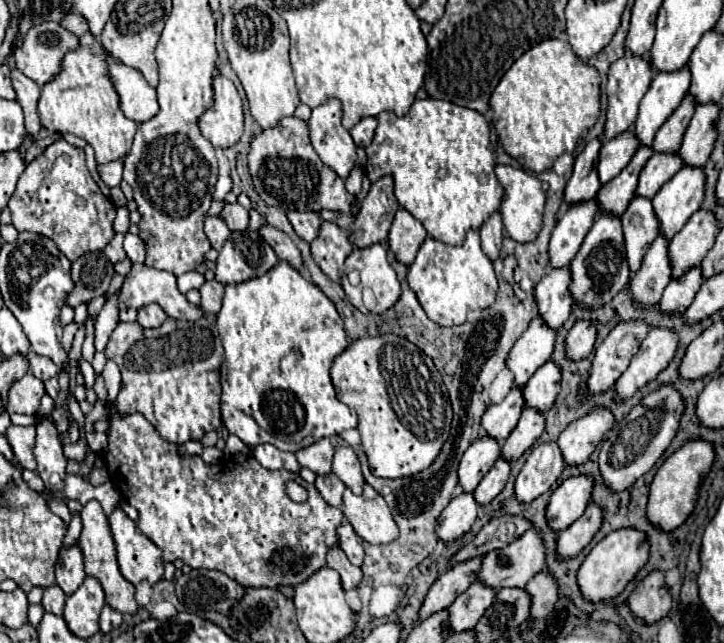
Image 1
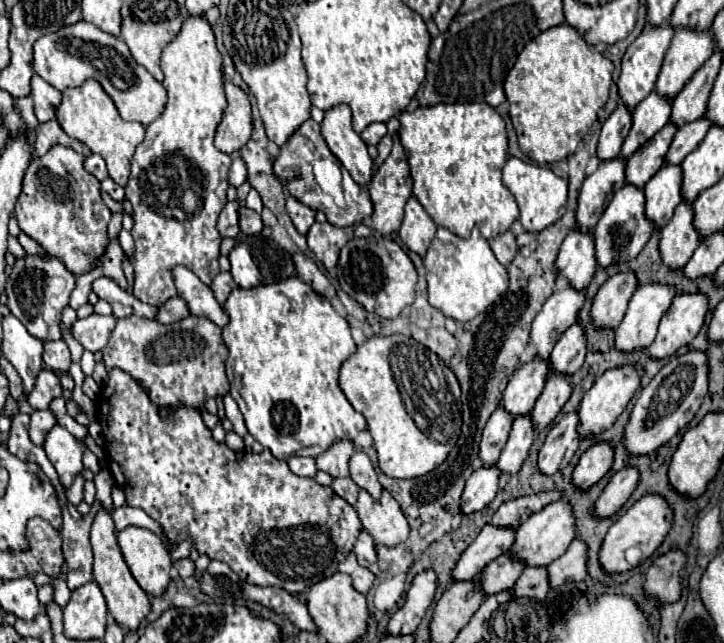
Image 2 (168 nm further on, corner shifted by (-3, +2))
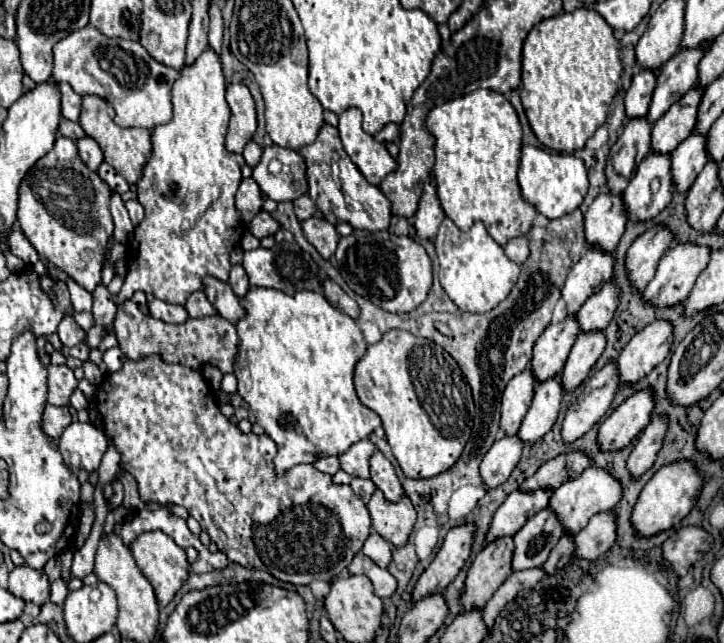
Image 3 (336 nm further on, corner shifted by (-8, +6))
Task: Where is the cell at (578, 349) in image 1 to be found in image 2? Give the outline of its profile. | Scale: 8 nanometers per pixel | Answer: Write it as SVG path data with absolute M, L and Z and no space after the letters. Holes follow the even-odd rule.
M616 274L606 280L606 284L598 290L592 300L590 316L596 330L616 328L624 314L626 306L636 290L636 276L634 274Z

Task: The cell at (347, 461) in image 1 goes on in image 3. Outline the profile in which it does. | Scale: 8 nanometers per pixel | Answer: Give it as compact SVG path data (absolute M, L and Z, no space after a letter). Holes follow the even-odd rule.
M375 452L371 458L371 480L377 484L377 488L385 494L389 502L399 502L405 496L393 464L381 452Z

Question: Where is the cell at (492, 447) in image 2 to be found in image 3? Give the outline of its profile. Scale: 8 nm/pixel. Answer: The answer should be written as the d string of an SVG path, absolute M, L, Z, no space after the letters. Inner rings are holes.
M525 368L507 384L501 404L501 428L505 430L507 436L519 432L519 426L531 406L535 388L537 388L537 380L531 368Z

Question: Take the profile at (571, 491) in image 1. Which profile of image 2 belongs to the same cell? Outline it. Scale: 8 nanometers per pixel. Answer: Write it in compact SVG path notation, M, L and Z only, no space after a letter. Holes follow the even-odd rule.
M596 444L586 450L572 472L572 484L578 490L594 486L612 466L612 448L608 444Z

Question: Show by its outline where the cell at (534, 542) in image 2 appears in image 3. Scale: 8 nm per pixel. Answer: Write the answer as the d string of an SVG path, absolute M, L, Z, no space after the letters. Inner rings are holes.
M589 466L585 468L577 478L567 480L565 484L561 484L561 488L557 488L549 500L549 506L559 514L565 532L581 532L581 528L585 528L585 524L589 522L591 516L595 516L597 512L603 510L611 510L613 506L617 506L617 502L621 500L621 482L611 476L605 468L599 466Z

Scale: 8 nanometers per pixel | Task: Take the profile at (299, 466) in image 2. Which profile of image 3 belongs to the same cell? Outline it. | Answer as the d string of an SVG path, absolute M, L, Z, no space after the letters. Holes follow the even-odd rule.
M327 456L327 458L321 458L321 460L317 460L315 464L313 464L317 470L321 470L321 472L325 472L325 474L335 474L339 468L341 468L341 464L339 464L339 458L337 456Z

